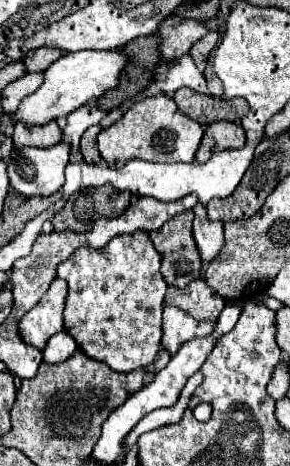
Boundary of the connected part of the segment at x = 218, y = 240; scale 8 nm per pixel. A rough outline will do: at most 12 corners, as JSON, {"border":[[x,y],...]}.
{"border":[[194,206],[194,240],[202,260],[218,256],[224,224],[210,222],[206,208]]}

